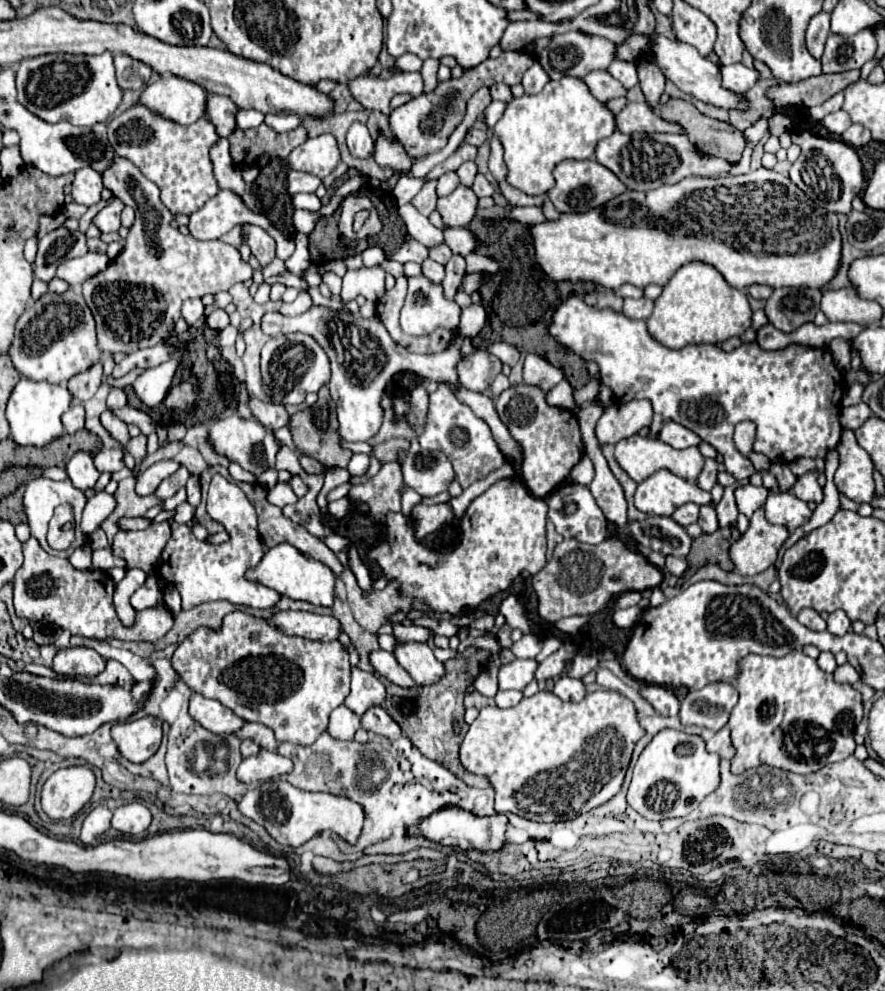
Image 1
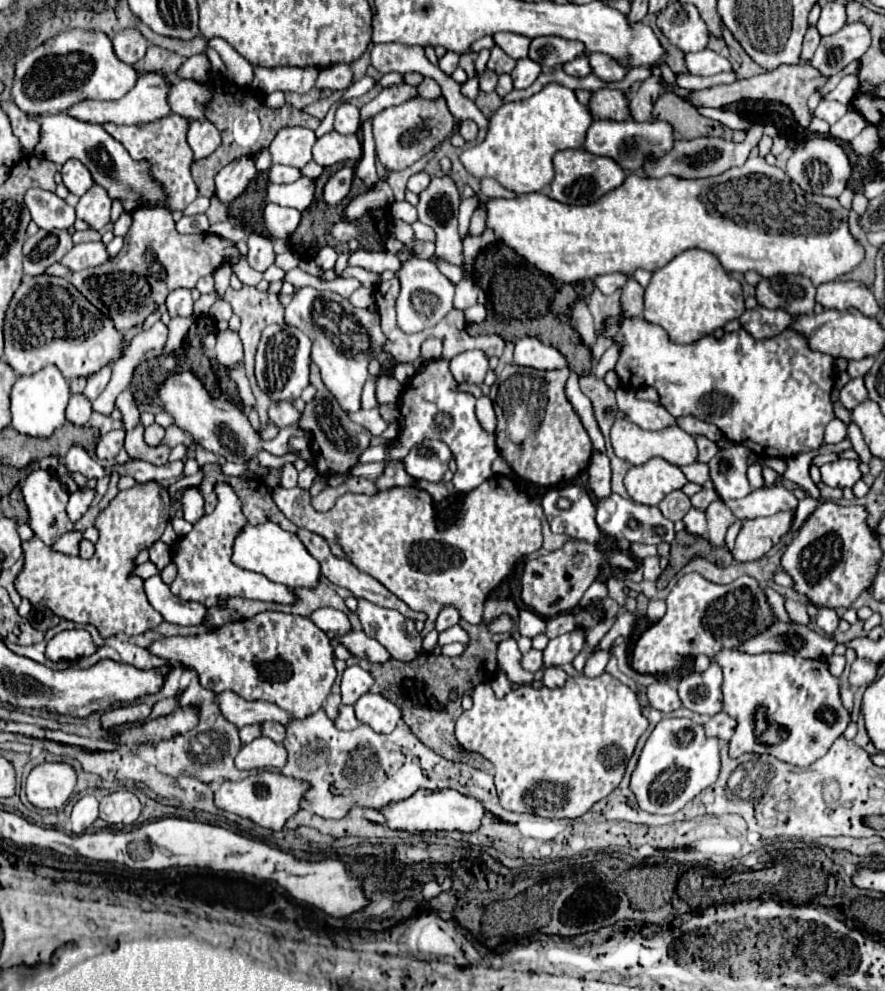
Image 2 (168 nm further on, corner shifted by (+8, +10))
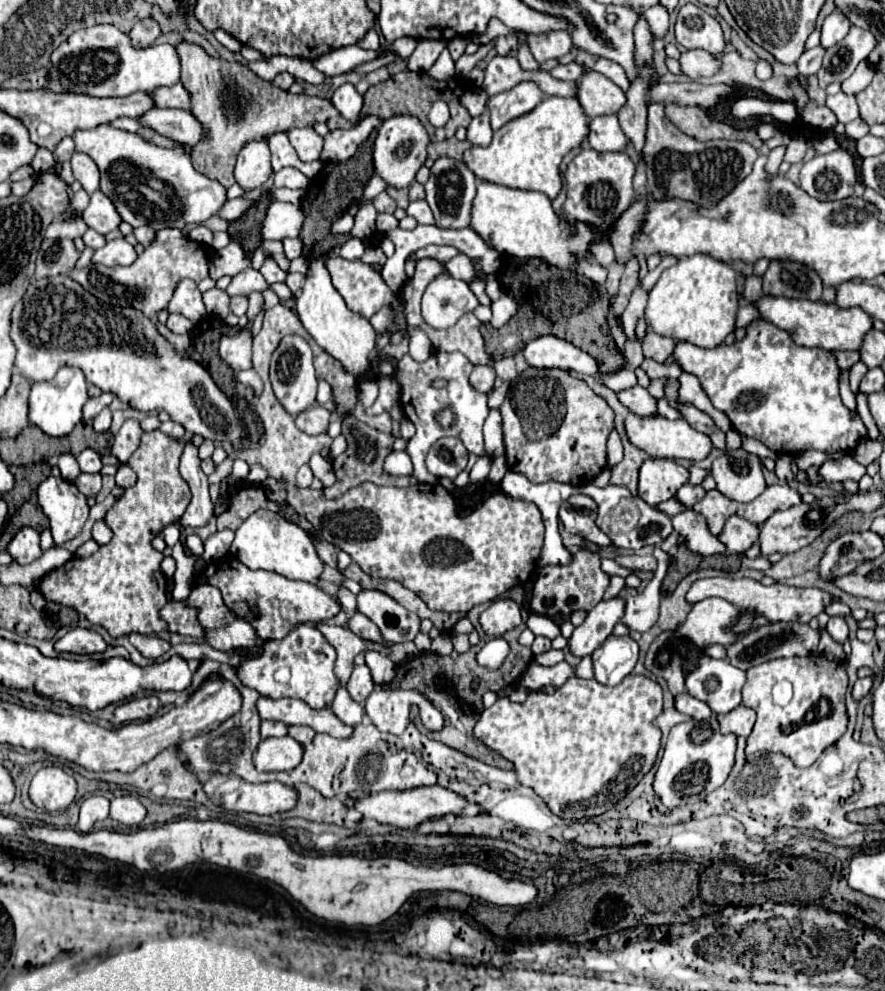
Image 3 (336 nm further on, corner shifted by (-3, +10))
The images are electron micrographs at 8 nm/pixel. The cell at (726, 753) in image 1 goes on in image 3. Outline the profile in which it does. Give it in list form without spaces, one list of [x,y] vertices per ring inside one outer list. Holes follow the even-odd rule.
[[[739,705],[733,711],[721,715],[719,723],[721,723],[721,733],[735,733],[747,737],[755,725],[755,711]]]

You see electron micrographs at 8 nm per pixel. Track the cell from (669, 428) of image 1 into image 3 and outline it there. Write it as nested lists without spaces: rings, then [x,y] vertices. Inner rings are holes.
[[[635,385],[631,389],[623,389],[623,391],[617,391],[617,399],[633,413],[641,415],[641,417],[649,417],[649,415],[657,415],[657,409],[655,409],[655,399],[649,395],[647,389],[643,389],[641,385]]]

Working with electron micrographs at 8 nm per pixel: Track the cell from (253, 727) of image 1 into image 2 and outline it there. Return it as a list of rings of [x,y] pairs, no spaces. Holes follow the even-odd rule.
[[[266,721],[266,723],[260,723],[260,727],[262,727],[262,735],[270,737],[270,739],[276,741],[276,743],[280,743],[280,741],[284,739],[284,731],[286,731],[286,727],[284,727],[282,723]]]

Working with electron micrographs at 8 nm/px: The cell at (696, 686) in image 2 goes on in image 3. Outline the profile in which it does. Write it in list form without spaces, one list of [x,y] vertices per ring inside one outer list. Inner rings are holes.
[[[701,657],[697,669],[685,675],[685,689],[695,699],[709,703],[715,713],[729,713],[741,705],[745,673],[727,661]]]

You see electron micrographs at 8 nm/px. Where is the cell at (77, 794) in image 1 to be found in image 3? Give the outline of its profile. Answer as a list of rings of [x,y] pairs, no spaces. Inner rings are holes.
[[[43,767],[35,773],[29,785],[29,799],[45,811],[67,809],[75,799],[77,783],[59,767]]]

